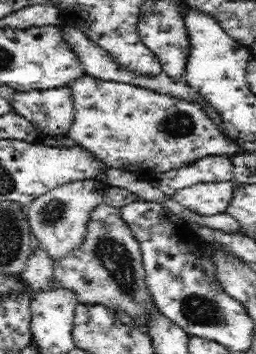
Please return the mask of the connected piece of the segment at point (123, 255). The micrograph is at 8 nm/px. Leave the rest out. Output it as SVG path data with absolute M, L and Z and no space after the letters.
M109 202L98 204L88 222L88 237L83 245L76 250L71 258L65 258L63 265L54 268L54 275L60 285L72 288L83 304L102 304L112 308L125 317L125 322L146 330L151 322L155 322L156 303L146 283L146 270L143 263L142 250L139 239L132 227L125 222L120 208L109 205Z

